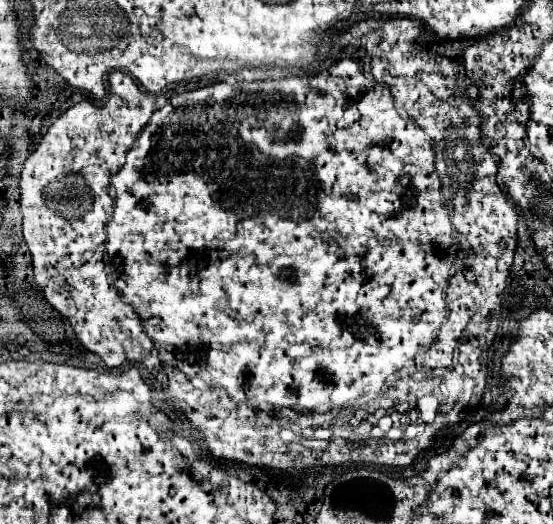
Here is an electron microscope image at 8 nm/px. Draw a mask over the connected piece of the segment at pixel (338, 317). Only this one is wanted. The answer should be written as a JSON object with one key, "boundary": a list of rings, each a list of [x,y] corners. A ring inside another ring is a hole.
{"boundary":[[[366,19],[366,21],[362,21],[362,23],[358,23],[358,25],[354,25],[354,27],[352,27],[352,29],[350,29],[350,31],[346,31],[346,33],[344,33],[344,35],[342,35],[342,37],[338,37],[338,39],[336,39],[336,43],[334,43],[334,45],[336,45],[336,49],[344,49],[344,53],[346,53],[346,51],[348,51],[348,49],[350,49],[350,47],[352,47],[352,53],[354,53],[354,55],[352,55],[352,57],[354,57],[354,59],[356,59],[356,61],[354,61],[354,59],[350,59],[350,57],[344,57],[344,59],[340,59],[340,61],[338,61],[338,63],[336,63],[336,65],[334,65],[334,67],[330,67],[330,69],[320,69],[320,71],[310,71],[310,73],[307,73],[307,72],[308,72],[308,70],[309,70],[309,69],[310,69],[310,67],[311,67],[311,65],[312,65],[312,64],[313,64],[313,63],[314,63],[314,62],[316,62],[316,59],[317,59],[317,57],[316,57],[316,55],[315,55],[315,56],[313,56],[313,55],[312,55],[312,53],[310,53],[310,55],[309,55],[309,56],[308,56],[308,58],[307,58],[307,59],[306,59],[306,60],[305,60],[305,61],[306,61],[306,64],[304,64],[304,65],[305,65],[305,73],[304,73],[304,66],[303,66],[303,64],[301,64],[301,65],[300,65],[300,64],[299,64],[299,63],[292,63],[292,65],[289,65],[289,66],[286,66],[286,67],[282,67],[282,66],[281,66],[281,65],[268,65],[268,67],[266,67],[266,69],[265,69],[265,67],[257,67],[257,68],[256,68],[256,69],[254,69],[254,71],[252,71],[252,69],[250,69],[250,71],[240,71],[240,73],[236,73],[236,72],[235,72],[235,73],[231,73],[231,74],[234,74],[234,75],[230,75],[230,74],[229,74],[229,73],[225,73],[225,72],[222,72],[222,73],[219,73],[219,74],[216,74],[216,75],[213,75],[213,74],[212,74],[212,75],[205,75],[205,76],[202,76],[202,77],[199,77],[199,78],[193,78],[193,79],[192,79],[192,80],[190,80],[190,81],[188,81],[188,82],[180,82],[180,83],[175,83],[175,84],[171,84],[171,85],[169,85],[169,86],[167,86],[167,87],[166,87],[166,88],[164,88],[164,90],[163,90],[163,91],[161,91],[161,92],[160,92],[160,93],[157,93],[157,94],[154,94],[154,93],[148,93],[148,91],[146,91],[146,90],[145,90],[145,89],[144,89],[144,87],[142,87],[142,85],[140,85],[140,87],[138,87],[138,85],[136,85],[136,83],[134,83],[134,79],[132,79],[132,77],[130,77],[130,75],[126,75],[126,73],[122,73],[122,71],[112,71],[112,73],[110,73],[110,91],[108,91],[108,97],[106,97],[106,99],[102,99],[102,101],[98,101],[98,103],[96,103],[96,101],[92,101],[92,103],[84,103],[84,101],[80,101],[80,103],[76,103],[76,105],[74,105],[74,107],[70,107],[70,109],[68,109],[68,111],[66,111],[66,113],[62,113],[62,115],[60,115],[60,117],[58,117],[58,119],[56,119],[56,121],[54,121],[54,123],[52,123],[52,127],[50,127],[50,129],[48,129],[48,131],[46,131],[46,135],[44,135],[44,137],[42,137],[42,141],[40,141],[40,145],[38,145],[38,149],[36,149],[36,151],[34,151],[34,153],[32,153],[32,155],[30,155],[30,157],[28,157],[28,159],[30,159],[30,161],[28,161],[28,159],[26,159],[26,163],[24,163],[24,169],[22,169],[22,177],[20,177],[20,209],[22,209],[22,217],[24,217],[24,225],[22,225],[22,227],[24,227],[24,241],[26,241],[26,245],[28,245],[28,249],[30,249],[30,253],[32,253],[32,267],[34,267],[34,269],[32,269],[32,271],[34,271],[34,279],[36,279],[36,283],[38,283],[38,287],[40,287],[40,289],[42,289],[42,293],[44,293],[44,297],[46,297],[46,301],[48,301],[48,303],[50,303],[50,305],[52,305],[52,307],[54,307],[54,309],[56,309],[56,311],[60,311],[60,313],[62,313],[62,315],[64,315],[64,317],[66,317],[66,319],[68,319],[68,321],[70,321],[70,325],[72,325],[72,329],[74,329],[74,333],[76,333],[76,335],[78,335],[78,339],[80,339],[80,343],[82,343],[82,345],[84,345],[84,349],[88,349],[88,351],[92,351],[92,353],[96,353],[96,355],[98,355],[98,357],[100,357],[100,359],[102,359],[102,361],[104,361],[104,363],[106,363],[106,367],[120,367],[120,365],[122,365],[122,363],[126,363],[126,361],[138,361],[138,363],[146,363],[146,367],[156,367],[156,369],[152,369],[152,371],[154,371],[154,377],[156,377],[156,379],[158,379],[158,381],[160,381],[160,385],[162,385],[162,387],[164,387],[164,391],[166,391],[166,399],[168,399],[168,401],[170,401],[170,403],[172,403],[172,405],[174,405],[174,407],[176,407],[176,409],[178,409],[178,411],[182,411],[182,413],[184,413],[184,415],[186,415],[186,417],[188,417],[188,419],[190,419],[190,423],[192,423],[192,425],[196,425],[196,427],[198,427],[198,429],[200,429],[200,431],[202,431],[202,433],[204,433],[204,437],[206,437],[206,441],[208,441],[208,447],[210,447],[210,451],[212,451],[212,455],[214,455],[214,457],[220,457],[220,459],[230,459],[230,461],[236,461],[236,463],[242,463],[242,465],[250,465],[250,467],[268,467],[268,469],[278,469],[278,471],[282,471],[282,473],[286,473],[286,475],[292,475],[292,477],[300,477],[300,475],[306,475],[306,473],[308,473],[308,469],[312,469],[312,467],[318,467],[318,465],[320,465],[320,467],[324,467],[324,465],[342,465],[342,463],[344,463],[344,447],[340,447],[340,449],[342,449],[342,451],[340,451],[340,449],[338,449],[338,451],[330,451],[330,447],[326,447],[326,449],[322,449],[322,451],[320,451],[320,459],[318,459],[318,457],[316,457],[316,453],[314,453],[314,457],[312,457],[312,451],[308,451],[308,449],[304,449],[304,447],[302,447],[302,445],[300,445],[300,443],[298,443],[298,441],[282,441],[282,439],[280,439],[280,435],[278,435],[278,431],[280,431],[280,429],[282,429],[282,425],[278,425],[278,419],[282,419],[282,418],[310,418],[310,425],[311,425],[311,424],[312,424],[312,425],[313,425],[313,424],[314,424],[314,423],[319,423],[319,424],[320,424],[320,426],[323,426],[323,427],[325,427],[325,428],[328,428],[328,427],[330,427],[330,416],[332,416],[332,418],[333,418],[333,419],[335,419],[335,414],[336,414],[336,412],[335,412],[335,408],[332,408],[332,407],[338,407],[338,409],[342,409],[342,407],[352,407],[352,405],[358,405],[358,403],[366,403],[366,401],[372,401],[372,399],[374,399],[374,397],[378,397],[378,395],[382,395],[382,391],[384,391],[384,383],[386,383],[386,379],[388,379],[388,377],[390,377],[390,375],[394,375],[394,373],[398,373],[398,371],[400,371],[400,369],[402,369],[402,367],[404,367],[404,365],[406,365],[406,363],[408,363],[408,361],[410,361],[410,359],[414,359],[414,357],[416,357],[416,355],[417,355],[417,359],[414,359],[414,361],[410,361],[410,365],[408,365],[408,367],[404,367],[404,369],[402,369],[402,371],[400,371],[400,373],[402,373],[402,375],[396,375],[396,377],[392,377],[392,379],[388,379],[388,383],[386,383],[386,387],[388,387],[388,389],[392,389],[392,387],[396,387],[396,381],[398,381],[398,377],[406,377],[406,373],[408,373],[408,377],[412,377],[412,373],[414,373],[414,375],[416,375],[416,379],[414,379],[414,381],[420,381],[420,383],[422,383],[422,381],[432,381],[432,379],[434,379],[434,381],[440,381],[440,379],[446,379],[446,377],[448,377],[448,375],[450,375],[450,379],[452,379],[452,367],[450,367],[450,365],[452,365],[452,363],[440,363],[440,357],[456,357],[456,359],[454,359],[454,365],[462,365],[462,381],[476,381],[476,391],[480,391],[480,387],[484,387],[484,383],[486,383],[486,365],[482,365],[482,363],[480,363],[480,361],[478,361],[478,357],[476,357],[476,359],[474,359],[474,361],[468,361],[468,357],[464,357],[464,355],[462,355],[462,353],[460,353],[460,345],[462,345],[462,343],[464,343],[464,341],[466,341],[466,337],[468,337],[468,335],[470,335],[470,333],[472,333],[472,331],[474,331],[474,329],[470,329],[470,327],[472,327],[472,323],[474,323],[474,325],[476,325],[476,321],[488,321],[488,323],[490,323],[490,327],[486,327],[486,329],[484,329],[484,333],[482,333],[482,335],[484,335],[484,337],[486,337],[486,341],[480,341],[480,349],[484,349],[484,351],[486,351],[486,349],[490,349],[490,345],[492,345],[492,341],[494,341],[494,335],[496,335],[496,323],[498,323],[498,319],[500,319],[500,313],[502,313],[502,299],[504,299],[504,289],[506,289],[506,279],[508,279],[508,275],[510,275],[510,271],[512,271],[512,263],[514,263],[514,253],[516,253],[516,245],[518,245],[518,235],[516,235],[516,229],[518,229],[518,217],[520,217],[520,215],[518,215],[518,209],[516,209],[516,207],[514,207],[514,203],[512,203],[512,201],[508,201],[508,199],[506,199],[506,197],[504,197],[504,195],[502,195],[502,189],[500,189],[500,187],[498,187],[498,181],[496,181],[496,175],[498,175],[498,167],[500,167],[500,161],[498,161],[498,157],[496,157],[496,155],[492,155],[492,153],[490,153],[490,149],[488,149],[488,147],[486,147],[486,143],[484,143],[484,137],[482,137],[482,115],[480,115],[480,111],[476,111],[476,109],[474,109],[474,107],[470,107],[470,103],[472,103],[472,101],[478,101],[478,97],[480,97],[480,89],[478,89],[478,85],[474,85],[474,81],[472,81],[472,79],[470,79],[470,77],[466,77],[466,71],[464,71],[464,67],[462,67],[462,65],[460,65],[460,63],[456,63],[456,61],[450,61],[450,59],[446,59],[446,57],[442,57],[442,55],[436,55],[436,53],[430,53],[430,51],[426,51],[426,49],[416,49],[416,45],[419,45],[419,44],[420,44],[420,43],[421,43],[421,39],[422,39],[422,36],[423,36],[423,29],[422,29],[422,26],[421,26],[421,24],[420,24],[420,22],[418,22],[418,21],[410,21],[410,19],[394,19],[394,21],[380,21],[380,19],[378,19],[378,21],[376,21],[376,19]],[[180,84],[181,84],[181,86],[182,86],[182,87],[183,87],[183,88],[184,88],[184,89],[183,89],[183,90],[187,90],[187,89],[188,89],[188,90],[194,90],[194,89],[196,89],[196,91],[184,91],[184,93],[180,93],[180,92],[179,92],[179,85],[180,85]],[[422,129],[424,129],[424,131],[428,131],[428,135],[430,135],[430,137],[442,137],[442,139],[444,139],[444,135],[448,135],[448,147],[440,147],[440,151],[436,151],[436,143],[432,143],[432,139],[428,139],[428,135],[426,135],[426,133],[424,133],[424,131],[422,131]],[[76,203],[80,203],[80,219],[76,219],[76,223],[72,223],[72,221],[70,221],[70,219],[64,219],[64,215],[56,215],[56,211],[72,211],[72,207],[76,207]],[[447,329],[456,329],[456,331],[464,331],[464,329],[466,329],[466,333],[464,333],[464,337],[462,337],[462,339],[460,339],[460,333],[447,333]],[[432,343],[434,343],[434,347],[436,347],[436,351],[434,351],[434,353],[436,353],[436,355],[434,355],[434,357],[438,357],[438,359],[434,359],[434,357],[428,357],[428,355],[423,355],[423,354],[424,354],[424,353],[426,353],[426,352],[427,352],[427,351],[428,351],[428,350],[429,350],[429,349],[430,349],[430,346],[431,346],[431,345],[432,345]],[[430,359],[434,359],[434,361],[436,361],[436,363],[440,363],[440,367],[432,367],[432,369],[430,369],[430,367],[428,367],[428,363],[430,363]],[[176,367],[180,367],[180,369],[182,369],[182,367],[184,367],[184,369],[182,369],[182,371],[184,371],[184,373],[196,373],[196,377],[200,377],[200,379],[202,379],[202,381],[204,381],[204,383],[202,383],[202,381],[200,381],[200,379],[196,379],[196,377],[194,377],[194,379],[192,379],[192,377],[188,377],[188,375],[184,375],[184,373],[182,373],[182,371],[176,371]],[[236,387],[240,387],[240,401],[244,401],[244,403],[232,403],[232,391],[234,391],[234,389],[236,389]]]}

